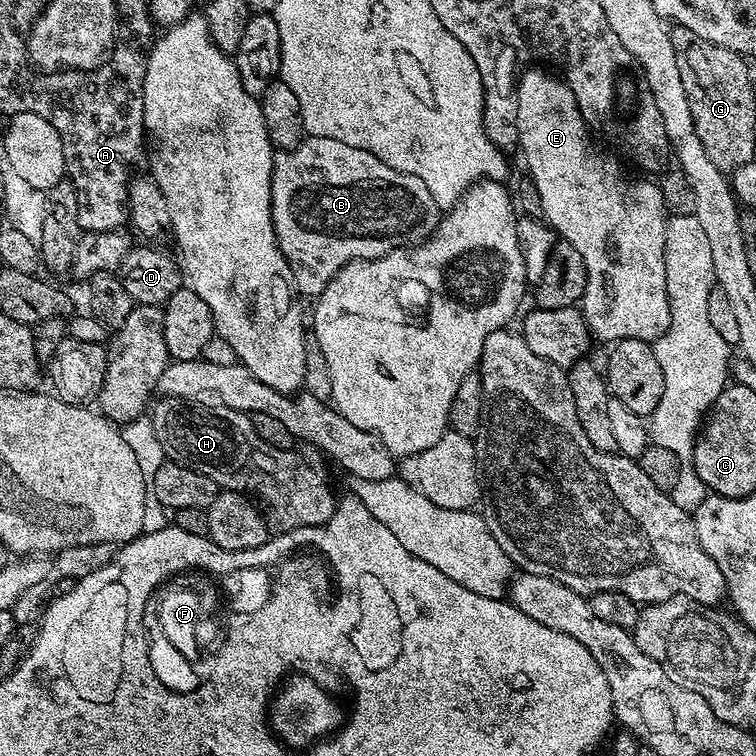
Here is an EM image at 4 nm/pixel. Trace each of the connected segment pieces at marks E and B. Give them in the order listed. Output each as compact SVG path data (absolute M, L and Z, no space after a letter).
M536 66L521 71L516 81L515 96L518 98L518 148L524 151L527 175L541 198L542 217L559 239L570 242L570 246L582 254L582 262L586 264L586 288L578 307L588 323L589 332L597 341L615 342L626 338L656 341L672 321L666 294L666 226L669 217L659 183L652 181L651 184L648 178L627 180L620 169L621 161L611 160L606 153L596 149L574 94L563 79L557 78L551 71Z
M308 136L292 152L277 151L273 155L270 198L276 245L290 266L297 293L304 298L319 298L334 274L350 262L373 260L385 256L393 248L428 239L440 225L442 215L442 209L434 202L422 178L386 166L386 162L374 158L374 154L366 150L346 146L346 142L337 142L335 138L317 136Z

